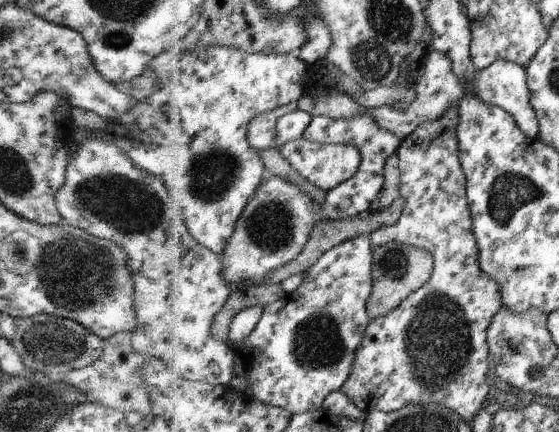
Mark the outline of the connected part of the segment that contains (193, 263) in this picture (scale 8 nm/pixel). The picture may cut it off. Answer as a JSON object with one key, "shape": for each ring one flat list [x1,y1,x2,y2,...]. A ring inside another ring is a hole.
{"shape":[[98,136,87,137,84,143,80,143,80,146,75,147,73,154,70,154,69,162,65,171,65,182,63,186,58,190,55,195,56,209,62,216,63,223,67,223,72,227,84,230,90,235,99,237,100,239,107,239,114,242,117,246,123,249,123,254,128,257,129,268,131,269,132,279,134,282,134,301,133,306,135,309,137,326,132,334,131,346,134,352,140,355,146,355,148,358,155,357,164,362,166,368,172,373,180,372,185,378,192,381,201,381,206,383,212,383,213,386,229,386,234,378,237,376,237,362,238,354,236,348,233,345,223,344,220,340,214,340,211,337,212,334,212,322,228,304,232,289,227,284,225,277,223,276,223,260,222,256,218,255,214,250,204,247,197,239,191,234,189,227,187,226,186,218,184,218,184,210,180,204,173,205,169,203,169,200,162,198,162,194,166,194,166,188,164,182,146,173,144,170,134,165,134,162,130,159,128,154,125,154,118,146,105,142]]}

